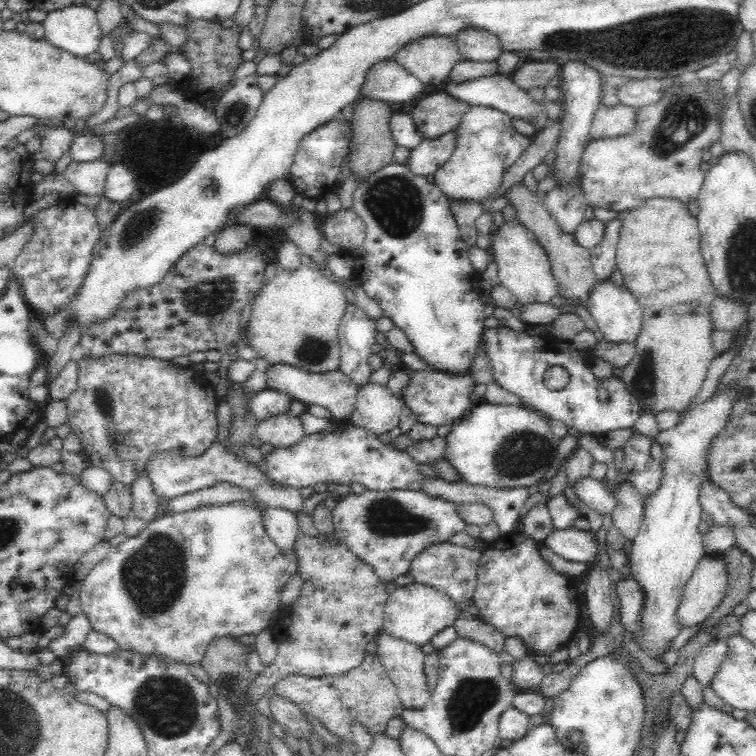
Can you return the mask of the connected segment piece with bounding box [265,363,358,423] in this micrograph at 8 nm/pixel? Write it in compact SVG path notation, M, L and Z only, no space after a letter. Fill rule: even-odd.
M267 364L265 368L267 387L290 395L290 398L304 402L307 406L320 405L332 413L331 421L348 423L356 404L356 383L339 368L328 372L308 372L289 364Z

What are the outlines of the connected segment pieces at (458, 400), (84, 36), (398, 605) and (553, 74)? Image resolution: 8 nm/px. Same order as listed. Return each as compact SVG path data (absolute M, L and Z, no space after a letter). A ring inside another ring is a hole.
M405 367L403 372L409 376L409 382L401 392L402 399L406 402L406 407L412 411L415 421L420 424L430 424L431 426L450 425L464 418L472 407L476 406L480 400L472 396L474 380L469 376L461 374L446 374L434 369L412 370Z
M92 3L48 11L43 27L45 39L52 46L78 57L87 57L96 52L103 37L95 4Z
M413 582L399 586L388 595L384 603L383 615L383 632L422 647L426 642L431 641L432 636L447 626L453 626L459 615L459 608L449 596L438 592L432 586Z
M553 59L545 61L533 60L528 64L518 66L510 78L526 92L534 87L545 88L549 84L557 82L561 66L562 64Z

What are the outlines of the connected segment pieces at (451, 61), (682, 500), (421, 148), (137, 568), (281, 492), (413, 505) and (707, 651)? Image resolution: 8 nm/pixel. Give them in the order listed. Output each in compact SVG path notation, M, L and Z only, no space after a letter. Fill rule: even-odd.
M425 36L405 44L393 60L426 86L442 83L462 59L456 41L449 36Z
M731 388L714 392L703 404L692 407L680 422L669 430L659 432L656 443L664 451L663 476L660 489L644 498L644 518L638 529L629 566L634 580L644 591L643 607L639 612L641 629L639 645L652 658L662 661L662 655L680 632L680 621L676 608L684 594L684 588L696 568L697 562L706 553L702 534L698 531L700 514L700 480L707 478L708 450L712 440L726 428L732 414L733 396Z
M450 131L434 140L424 139L418 146L409 150L405 165L416 176L434 174L452 154L455 149L455 132Z
M244 501L228 503L225 505L203 506L196 510L186 512L169 513L147 523L146 527L137 535L128 537L122 544L112 546L110 552L97 563L94 568L81 581L79 593L83 613L89 618L94 630L107 634L117 642L120 649L129 650L138 654L159 657L168 657L187 665L201 664L201 660L208 645L216 638L229 636L237 638L242 634L258 634L266 629L272 612L282 605L280 604L280 593L288 578L297 572L298 557L293 550L279 548L269 537L263 525L264 510L260 505L248 505Z
M217 438L200 456L179 456L171 452L158 452L158 454L152 454L147 463L146 472L152 482L154 493L158 495L158 498L162 496L166 501L187 492L215 486L220 482L228 482L248 490L255 496L255 502L259 502L265 508L280 507L296 514L302 512L304 498L298 489L280 485L268 479L257 466L250 464L244 457L238 457L229 452Z
M366 490L362 494L350 494L343 496L331 509L332 522L335 528L335 536L338 542L348 547L360 561L369 564L380 577L382 582L393 581L401 574L408 573L410 563L424 550L434 544L442 544L466 528L466 522L458 516L455 502L434 498L418 490Z
M712 640L701 648L693 662L693 675L702 686L709 686L727 655L726 640Z

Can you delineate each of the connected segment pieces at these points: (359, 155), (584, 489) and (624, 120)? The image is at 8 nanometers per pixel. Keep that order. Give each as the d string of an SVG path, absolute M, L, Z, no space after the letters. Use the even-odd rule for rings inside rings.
M362 98L352 108L352 140L350 140L349 167L351 174L356 175L357 182L368 178L376 170L392 163L394 149L397 147L389 129L389 116L392 109L386 102Z
M591 477L578 480L574 486L574 494L586 503L586 506L594 511L598 511L601 515L614 510L615 498L612 493L606 489L604 481L593 480Z
M619 103L615 106L597 106L589 130L592 139L612 138L628 134L635 129L636 109Z

